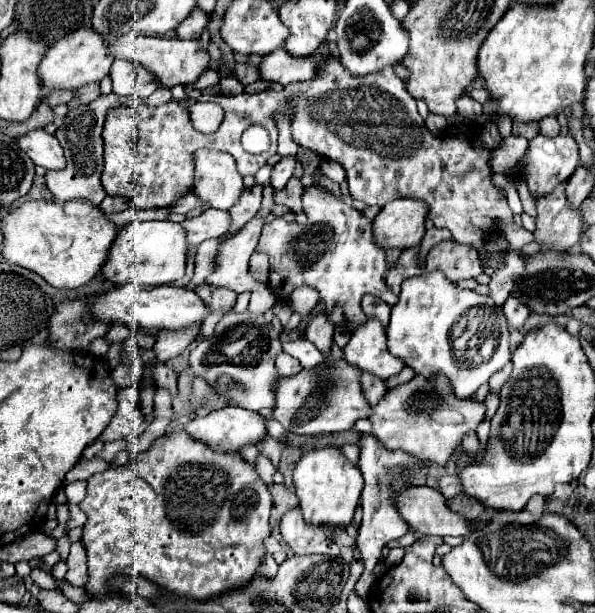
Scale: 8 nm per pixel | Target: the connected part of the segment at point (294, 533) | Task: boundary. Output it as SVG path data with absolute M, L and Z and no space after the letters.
M299 507L289 509L281 519L281 535L297 555L331 555L339 557L345 547L355 547L357 527L327 529L327 525L307 525Z

